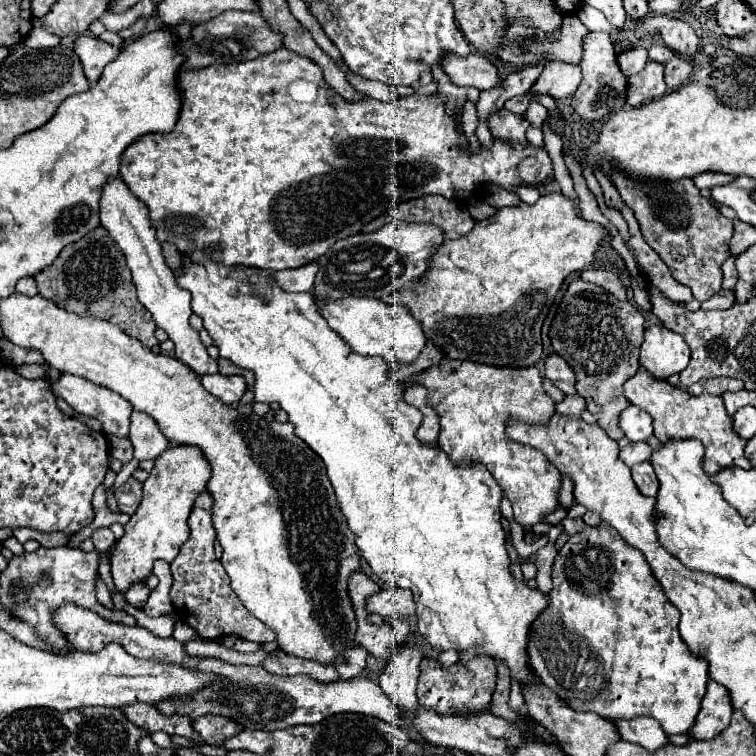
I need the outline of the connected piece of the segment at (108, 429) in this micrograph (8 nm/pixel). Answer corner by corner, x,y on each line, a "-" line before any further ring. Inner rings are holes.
63,373
61,379
59,379
55,385
51,385
51,389
53,389
53,393
57,393
59,397
63,397
77,413
89,415
89,417
95,417
97,421
101,421
105,433
117,435
117,437
127,437
127,435
129,435
133,405
131,405
127,399
123,399
121,395
109,391
107,387
95,385
95,383
91,383
91,381
85,379
85,377
69,375
69,373

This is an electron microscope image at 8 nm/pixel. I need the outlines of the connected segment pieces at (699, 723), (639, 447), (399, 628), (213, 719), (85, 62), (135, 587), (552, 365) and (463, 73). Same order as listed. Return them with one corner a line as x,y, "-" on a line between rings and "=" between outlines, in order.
709,681
707,693
701,703
701,711
689,733
695,739
713,739
729,725
731,715
733,715
733,707
729,703
729,691
719,683
=
629,443
627,447
623,447
623,449
619,451
619,459
621,459
625,465
629,465
629,467
639,465
639,463
647,461
649,457
651,457
651,447
649,447
649,443
=
395,619
395,621
391,621
391,629
393,629
393,635
395,635
395,639
397,639
399,645
405,643
405,641
409,639
411,629
409,629
409,623
407,623
407,621
403,621
403,619
=
201,715
193,721
195,731
207,739
209,745
221,745
223,739
239,735
243,725
235,723
233,719
225,719
223,715
=
81,35
75,41
75,53
81,59
81,65
83,65
87,79
95,83
95,81
99,81
105,65
111,63
119,55
119,49
101,41
99,37
=
133,583
133,585
123,593
123,597
125,597
125,601
127,601
129,605
133,605
133,607
137,607
137,609
143,609
149,593
151,593
151,589
149,589
145,583
=
549,355
549,359
545,361
545,377
549,377
563,393
567,395
575,395
577,389
577,379
573,369
567,365
567,361
559,355
=
471,53
465,59
449,55
449,59
445,59
443,71
459,87
477,87
479,91
485,91
503,85
499,69
485,55
479,53

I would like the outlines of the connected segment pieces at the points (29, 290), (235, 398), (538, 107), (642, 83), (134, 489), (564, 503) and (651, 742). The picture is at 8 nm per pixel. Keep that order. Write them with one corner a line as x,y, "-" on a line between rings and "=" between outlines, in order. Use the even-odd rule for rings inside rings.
25,277
25,279
21,279
21,281
17,283
17,291
19,291
19,293
23,293
23,295
29,295
29,297
37,295
35,279
33,279
33,277
=
219,373
203,375
201,383
211,395
215,395
217,399
221,399
227,405
239,403
243,393
247,391
247,383
245,383
243,375
229,375
229,377
219,375
=
531,101
529,109
523,113
523,117
531,123
531,127
537,127
537,129
541,129
541,125
547,121
547,115
549,115
547,109
537,101
=
649,61
645,71
641,75
629,77
629,91
627,91
627,101
633,107
641,107
647,101
659,99
667,93
667,85
663,79
663,65
=
131,477
125,485
121,485
115,491
115,499
117,499
117,505
123,513
133,515
139,507
139,501
141,501
141,483
=
563,475
563,485
561,485
561,507
571,507
573,501
573,483
569,481
567,475
=
631,719
631,721
617,721
621,737
629,743
637,743
647,751
657,751
669,743
667,735
661,731
661,725
655,719

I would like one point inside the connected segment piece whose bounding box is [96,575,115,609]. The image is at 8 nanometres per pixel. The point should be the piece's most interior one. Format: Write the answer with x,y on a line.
103,596

